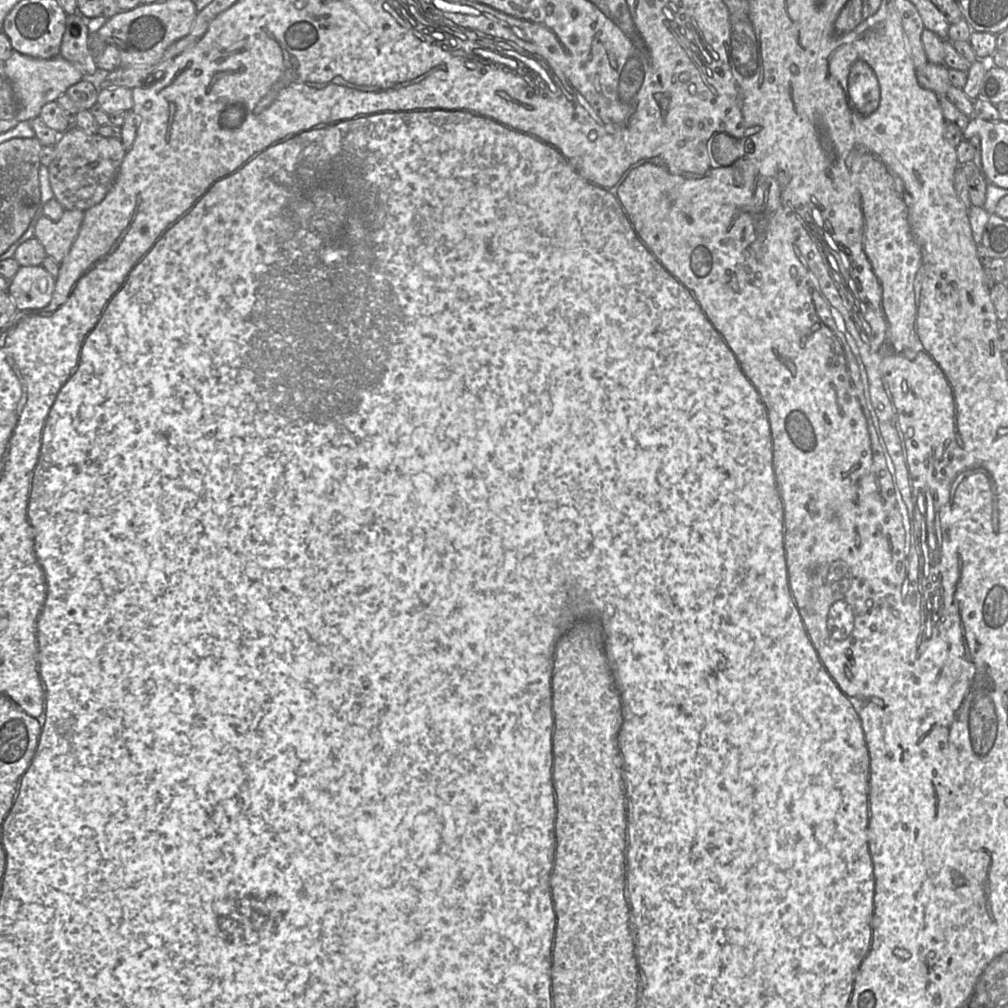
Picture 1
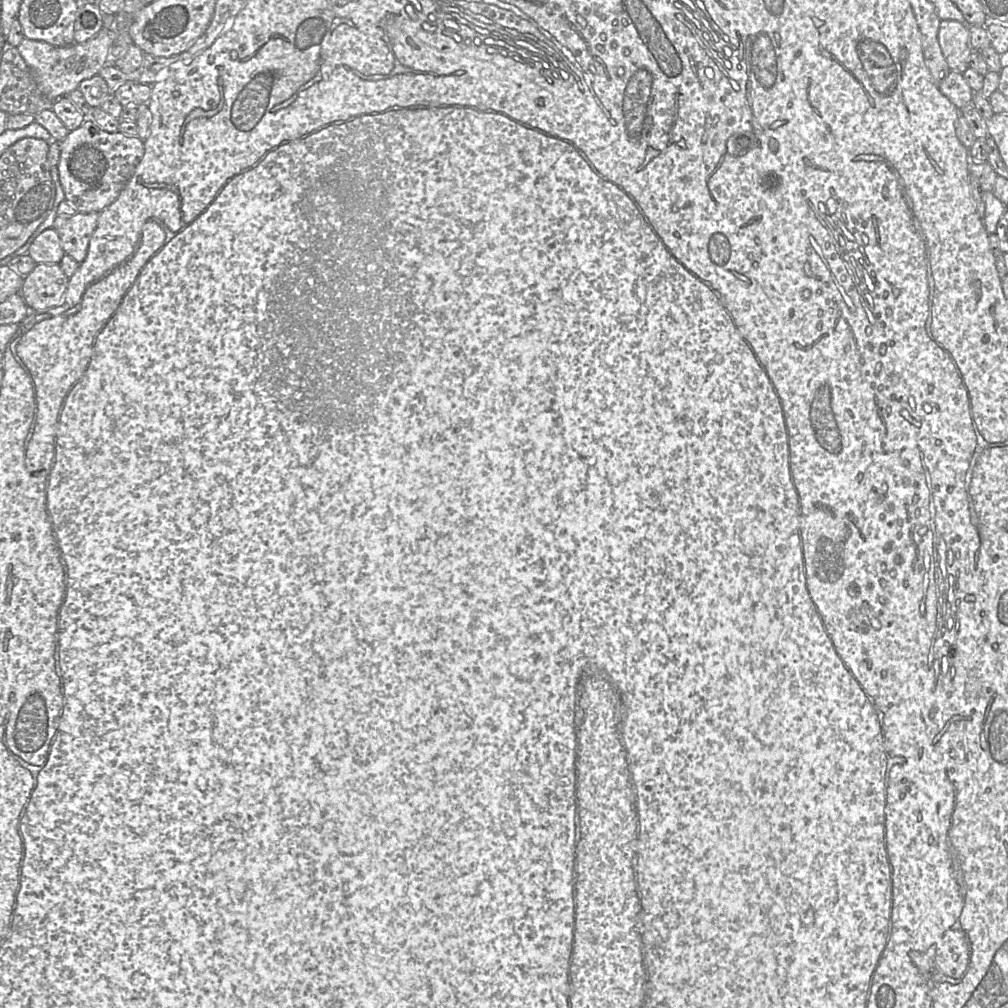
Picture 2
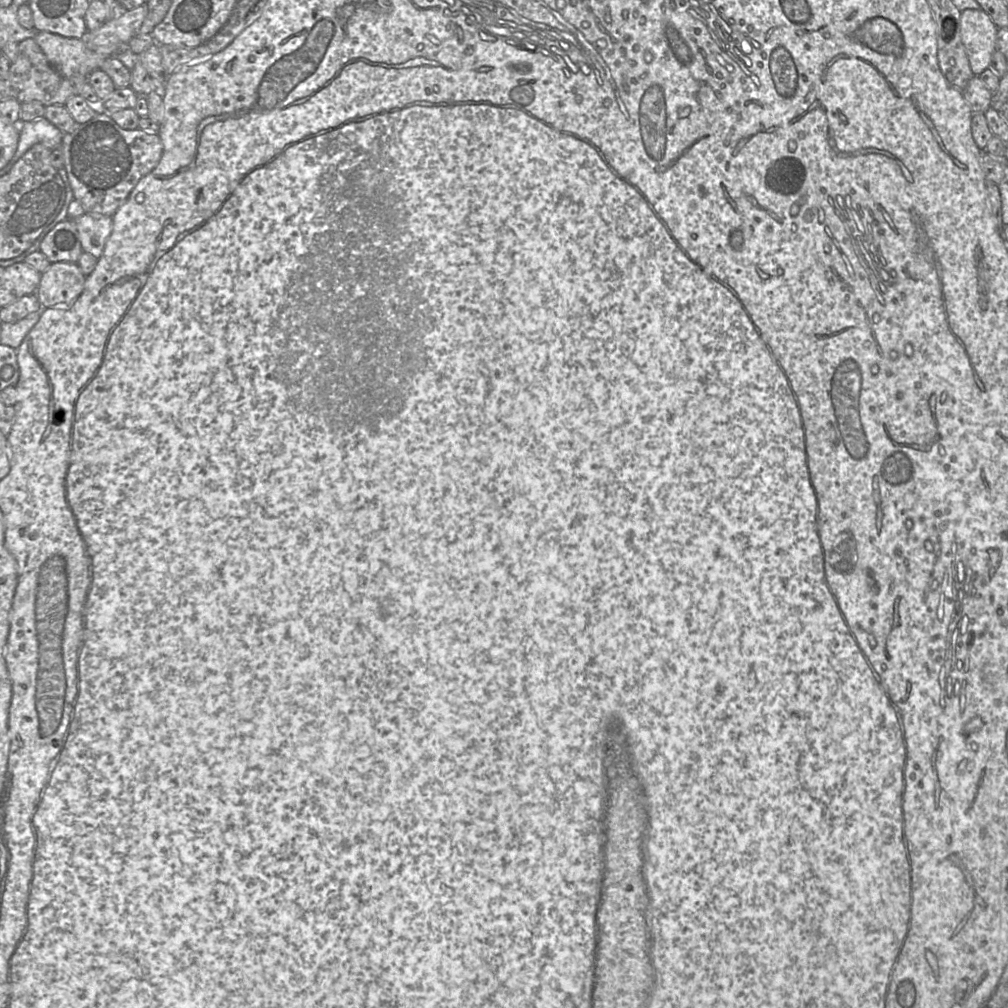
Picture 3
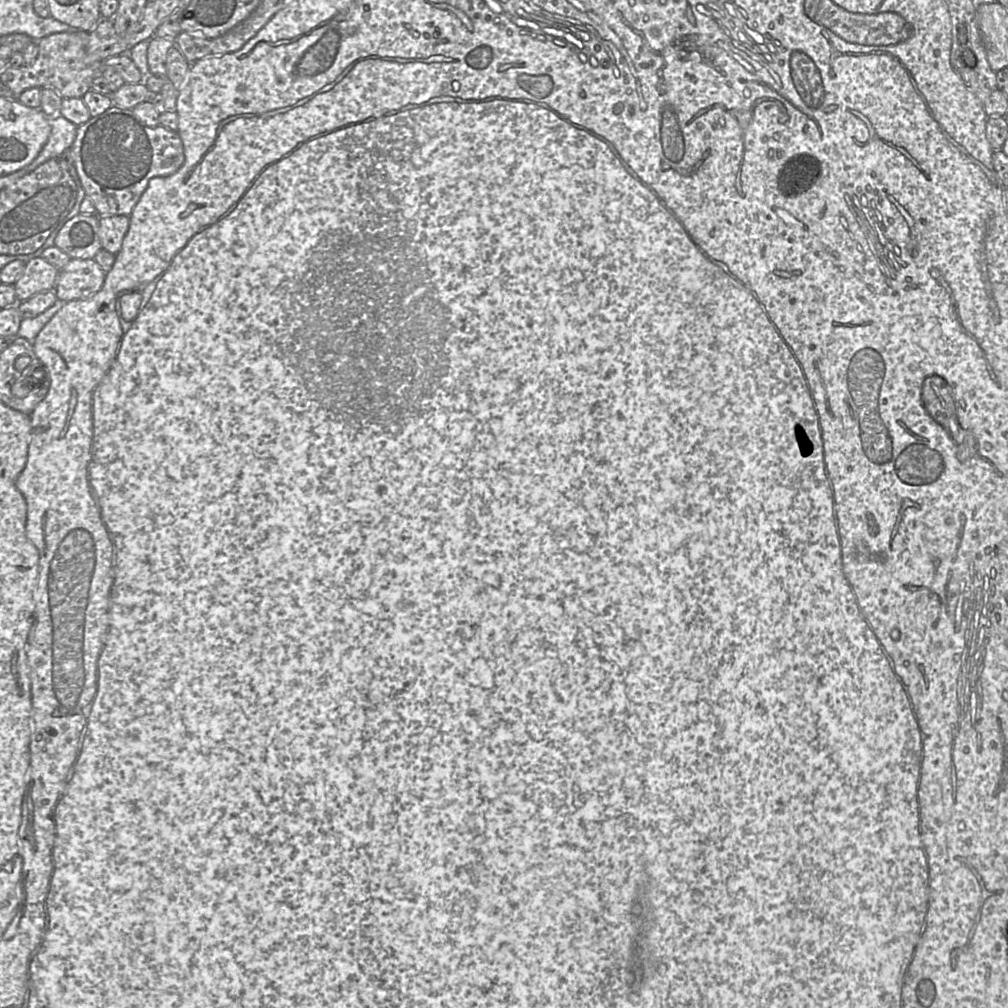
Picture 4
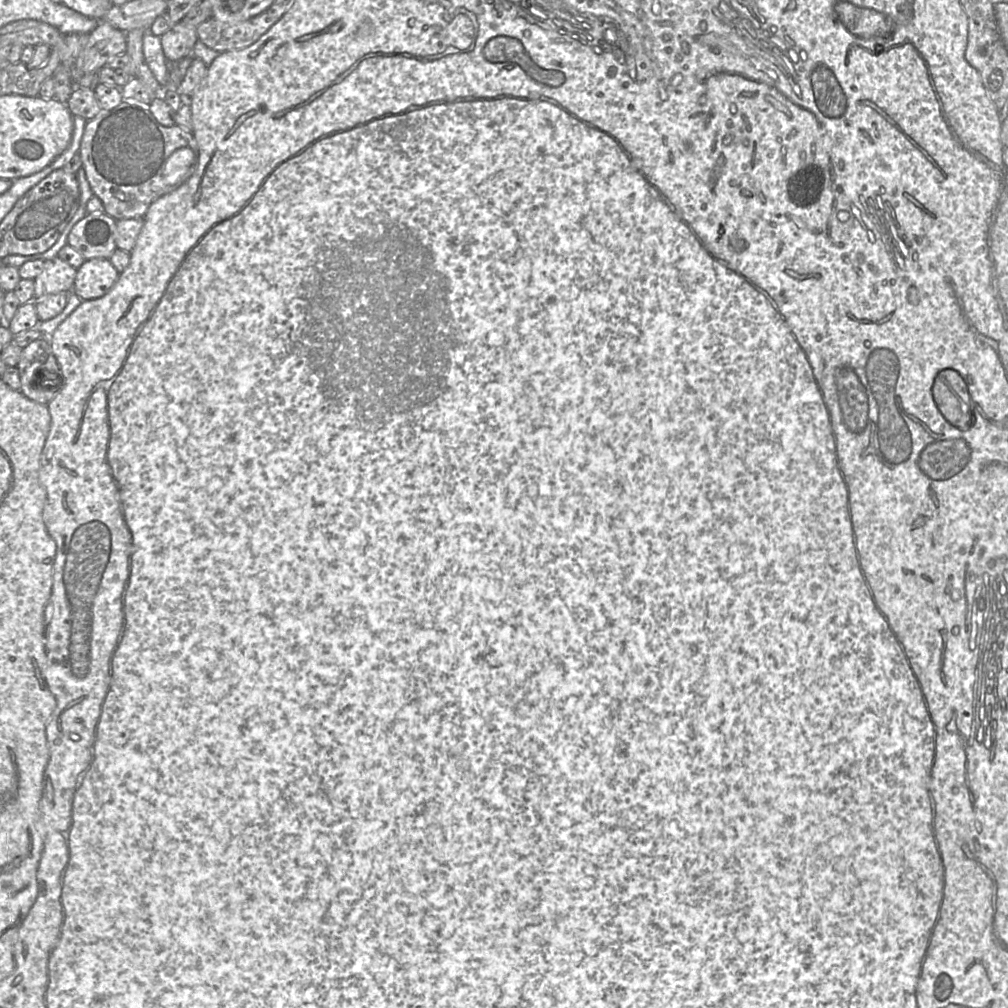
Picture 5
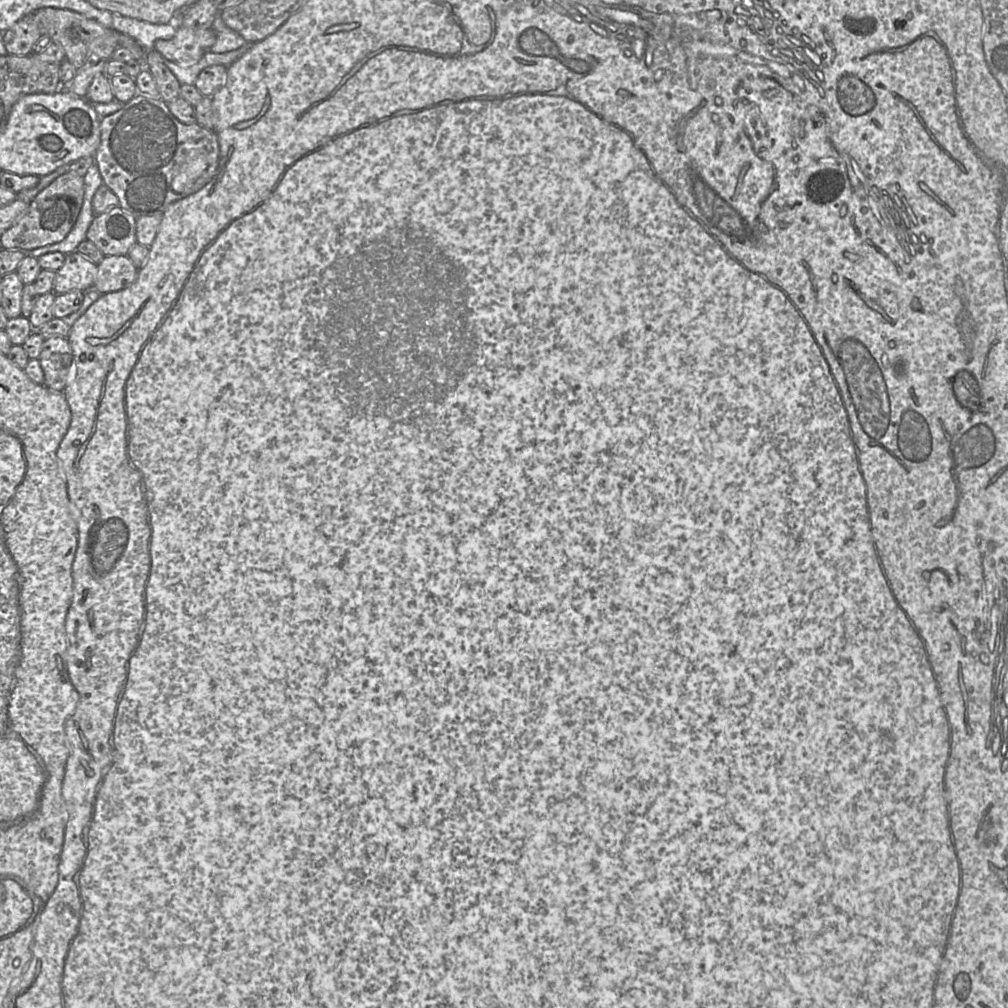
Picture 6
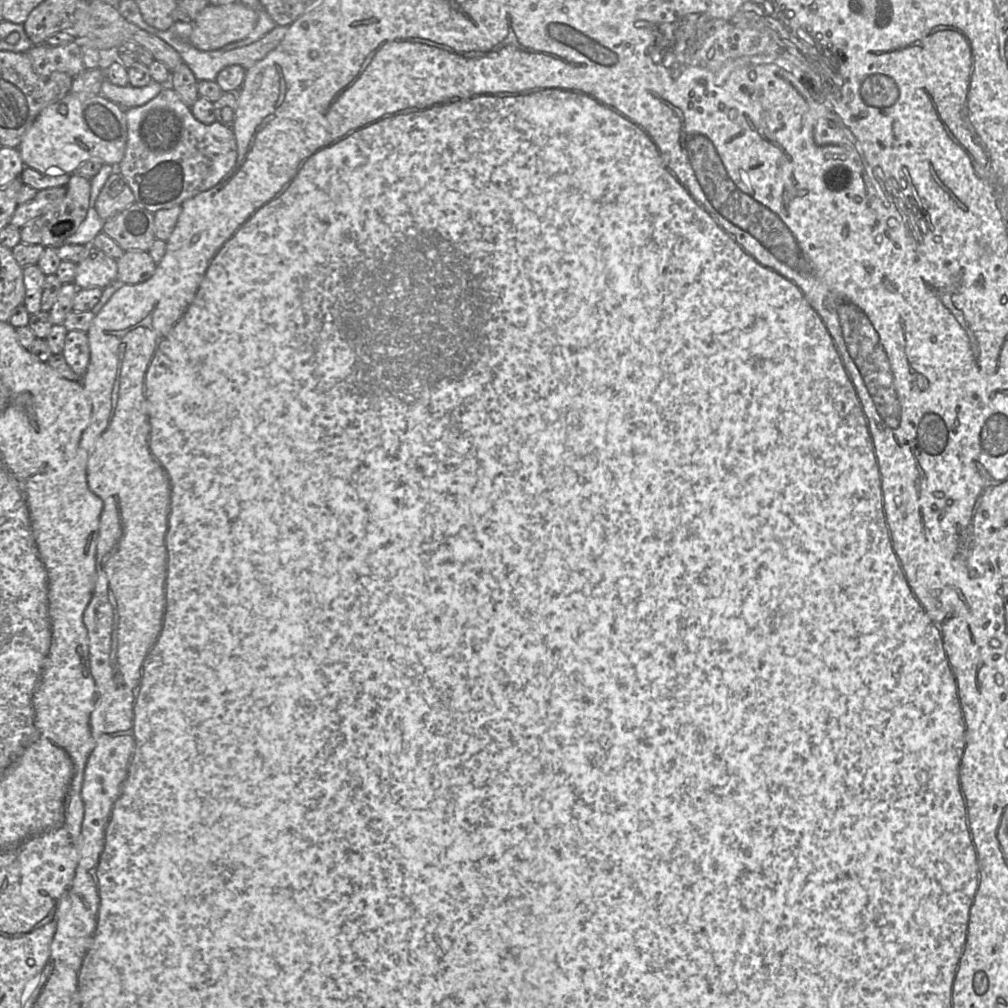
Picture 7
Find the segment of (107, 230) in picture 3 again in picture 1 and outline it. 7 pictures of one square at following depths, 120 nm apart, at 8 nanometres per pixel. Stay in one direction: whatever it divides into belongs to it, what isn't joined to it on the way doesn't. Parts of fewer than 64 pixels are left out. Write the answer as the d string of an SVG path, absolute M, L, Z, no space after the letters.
M65 209L62 217L54 221L41 216L35 225L34 238L43 245L48 257L60 263L69 253L84 219L83 210Z

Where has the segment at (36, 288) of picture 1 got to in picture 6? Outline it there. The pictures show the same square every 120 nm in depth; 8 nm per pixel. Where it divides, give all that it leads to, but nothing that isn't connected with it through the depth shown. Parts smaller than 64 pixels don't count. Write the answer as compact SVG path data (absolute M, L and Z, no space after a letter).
M127 255L105 256L98 264L93 289L101 294L119 291L137 279L139 268Z

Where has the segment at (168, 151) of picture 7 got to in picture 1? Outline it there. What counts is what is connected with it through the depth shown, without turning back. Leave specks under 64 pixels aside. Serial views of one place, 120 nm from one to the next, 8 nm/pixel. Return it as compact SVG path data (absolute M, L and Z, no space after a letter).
M75 125L60 135L55 156L48 166L49 182L54 198L67 210L83 210L99 204L115 182L127 155L120 138L87 133Z

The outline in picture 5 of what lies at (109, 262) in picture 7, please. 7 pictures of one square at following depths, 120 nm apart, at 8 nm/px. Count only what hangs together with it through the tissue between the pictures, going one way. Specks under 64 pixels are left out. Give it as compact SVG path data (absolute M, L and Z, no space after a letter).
M58 257L46 259L42 272L34 278L35 299L59 292L70 292L77 269Z

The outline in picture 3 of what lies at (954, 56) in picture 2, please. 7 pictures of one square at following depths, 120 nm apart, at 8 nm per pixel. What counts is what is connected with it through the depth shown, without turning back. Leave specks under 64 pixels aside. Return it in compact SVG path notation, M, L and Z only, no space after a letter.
M979 9L962 11L960 27L971 70L977 76L991 64L996 51L998 27L986 12Z

